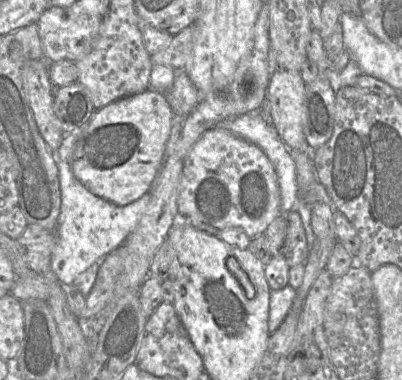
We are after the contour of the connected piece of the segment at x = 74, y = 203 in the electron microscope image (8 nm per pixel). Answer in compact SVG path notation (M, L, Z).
M83 130L64 134L62 143L54 153L59 171L61 210L56 228L56 245L50 269L62 285L72 285L75 278L96 263L101 257L121 246L135 229L149 202L149 192L134 202L118 206L91 193L73 174L71 163L76 142Z

